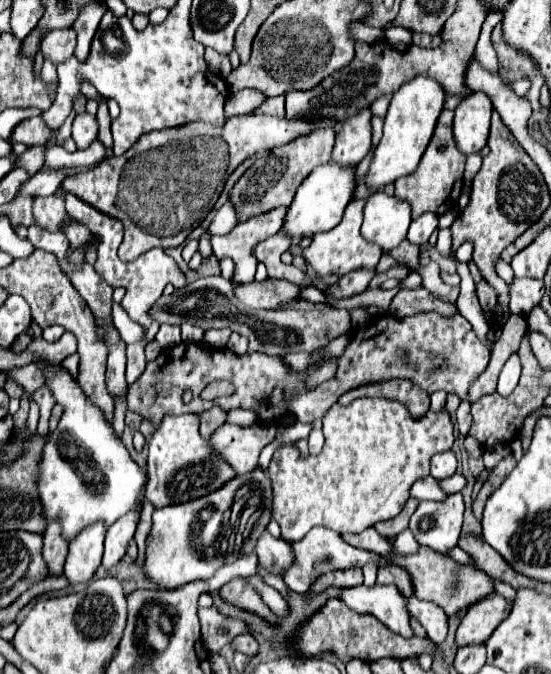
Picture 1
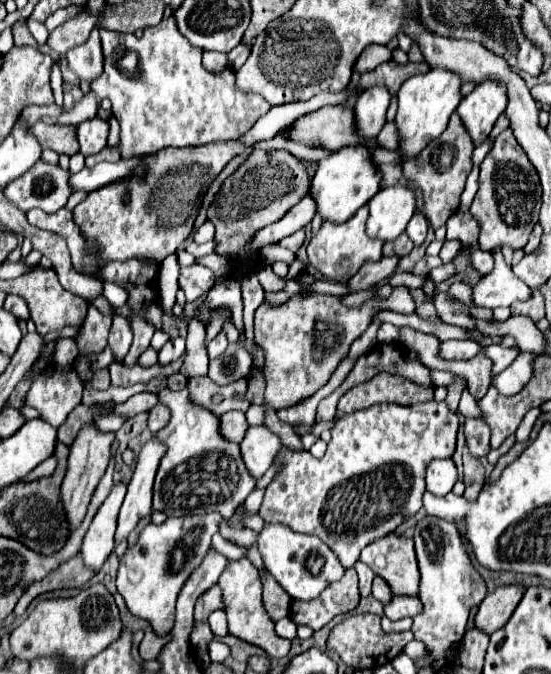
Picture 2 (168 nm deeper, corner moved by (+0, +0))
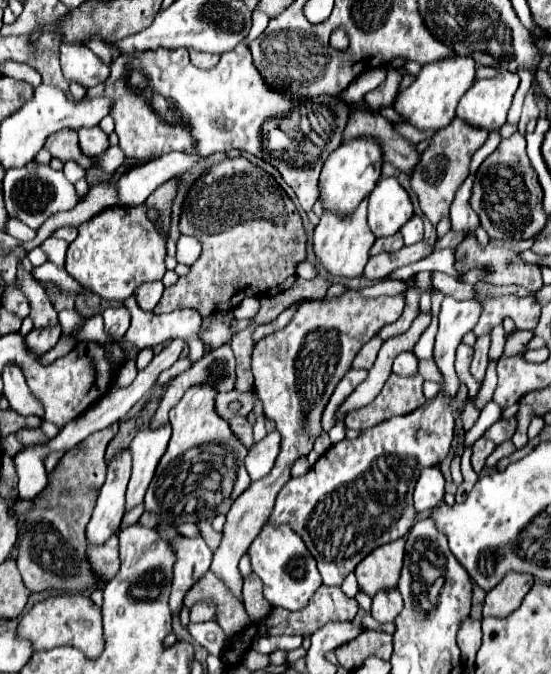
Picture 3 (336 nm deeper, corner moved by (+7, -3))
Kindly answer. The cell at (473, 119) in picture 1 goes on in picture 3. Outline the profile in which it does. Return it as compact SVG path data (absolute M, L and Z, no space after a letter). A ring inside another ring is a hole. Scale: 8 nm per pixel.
M500 73L500 77L492 77L492 79L480 79L476 81L460 99L458 109L456 109L456 117L460 117L462 121L466 121L472 127L480 127L486 131L496 131L500 125L506 123L506 113L512 105L512 97L514 91L518 89L520 77L516 73Z

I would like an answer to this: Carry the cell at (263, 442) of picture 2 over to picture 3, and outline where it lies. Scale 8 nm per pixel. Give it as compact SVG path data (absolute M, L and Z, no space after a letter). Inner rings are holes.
M278 431L268 433L262 441L254 443L248 449L244 463L246 463L246 471L252 477L252 481L270 473L276 457L278 457L278 451L280 451L280 433Z

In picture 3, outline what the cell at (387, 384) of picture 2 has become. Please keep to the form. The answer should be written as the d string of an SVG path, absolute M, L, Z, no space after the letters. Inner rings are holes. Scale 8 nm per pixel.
M392 373L384 383L382 391L378 393L378 397L370 405L354 409L344 417L346 427L362 431L364 427L372 427L394 415L406 415L418 409L420 405L426 403L422 385L424 379L420 375L400 377Z

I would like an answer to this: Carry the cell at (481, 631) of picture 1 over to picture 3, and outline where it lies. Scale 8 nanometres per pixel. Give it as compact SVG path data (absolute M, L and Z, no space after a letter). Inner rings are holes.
M506 575L492 591L488 591L484 601L484 617L506 617L516 607L520 607L524 595L534 585L532 575Z

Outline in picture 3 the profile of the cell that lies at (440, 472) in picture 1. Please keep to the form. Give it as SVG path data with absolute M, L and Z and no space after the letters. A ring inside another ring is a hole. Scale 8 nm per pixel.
M428 467L420 473L420 479L414 489L414 507L418 513L430 511L436 507L444 497L444 485L446 479L440 471L440 467Z

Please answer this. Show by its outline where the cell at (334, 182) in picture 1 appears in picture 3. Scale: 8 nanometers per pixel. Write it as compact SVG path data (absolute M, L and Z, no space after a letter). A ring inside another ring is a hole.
M356 139L356 143L342 143L336 151L332 151L318 179L318 199L324 205L324 211L332 211L340 217L352 215L354 209L370 195L376 181L380 179L380 167L376 167L374 163L382 163L382 159L380 147L376 147L372 139Z

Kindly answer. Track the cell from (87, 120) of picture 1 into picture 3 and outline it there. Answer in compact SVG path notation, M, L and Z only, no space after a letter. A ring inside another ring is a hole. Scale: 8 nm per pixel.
M82 127L78 131L80 149L86 157L96 157L108 147L108 135L100 127Z

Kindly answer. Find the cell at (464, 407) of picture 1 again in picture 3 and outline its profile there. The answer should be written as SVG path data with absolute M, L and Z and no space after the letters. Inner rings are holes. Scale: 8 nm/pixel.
M480 437L480 439L474 443L472 449L474 449L474 453L472 453L472 467L474 467L476 473L480 473L480 469L484 467L486 457L496 449L496 445L494 445L490 439Z

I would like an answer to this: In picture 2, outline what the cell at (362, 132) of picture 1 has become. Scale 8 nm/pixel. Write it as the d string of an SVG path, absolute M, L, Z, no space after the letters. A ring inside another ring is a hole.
M373 86L361 92L361 96L355 102L355 126L361 136L375 138L383 124L385 124L385 112L389 108L391 94L383 86Z

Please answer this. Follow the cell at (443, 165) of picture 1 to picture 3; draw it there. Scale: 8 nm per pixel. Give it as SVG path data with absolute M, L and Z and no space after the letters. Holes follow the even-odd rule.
M454 117L448 127L434 133L426 151L420 153L420 161L416 163L416 167L410 175L410 185L412 185L414 193L418 195L420 209L424 211L424 215L430 219L432 225L438 225L438 221L450 213L450 203L452 203L460 183L464 183L464 179L468 177L470 157L484 145L486 137L488 137L486 131L468 127L468 123Z

